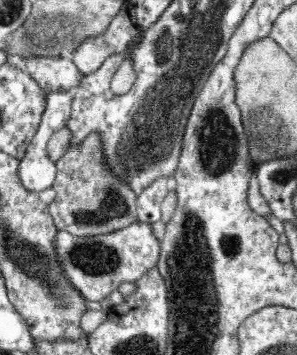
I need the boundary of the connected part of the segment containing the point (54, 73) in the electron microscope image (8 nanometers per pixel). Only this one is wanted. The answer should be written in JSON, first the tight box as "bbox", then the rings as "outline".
{"bbox":[24,57,83,97],"outline":[[[34,57],[24,63],[32,78],[36,79],[39,88],[47,97],[52,92],[65,92],[76,88],[83,74],[76,69],[71,59],[48,59],[48,57]]]}

